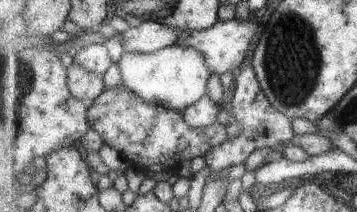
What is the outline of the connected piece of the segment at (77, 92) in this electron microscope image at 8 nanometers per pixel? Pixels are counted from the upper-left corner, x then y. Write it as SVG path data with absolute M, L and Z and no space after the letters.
M78 63L68 69L69 88L74 97L91 104L107 90L104 76L86 70Z

